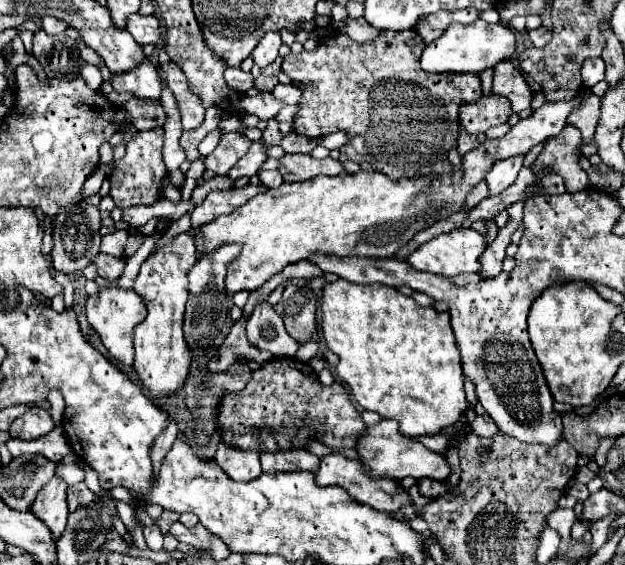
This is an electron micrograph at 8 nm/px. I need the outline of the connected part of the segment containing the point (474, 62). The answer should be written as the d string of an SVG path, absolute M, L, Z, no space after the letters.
M476 19L470 25L452 23L438 39L434 39L424 47L420 57L420 67L428 73L480 73L504 59L510 59L514 51L516 51L516 37L502 23L488 25L482 19Z

